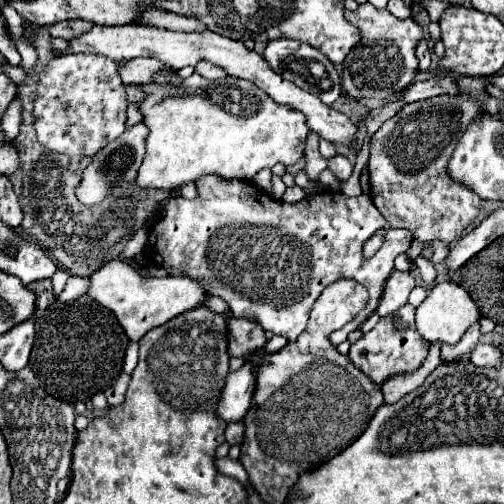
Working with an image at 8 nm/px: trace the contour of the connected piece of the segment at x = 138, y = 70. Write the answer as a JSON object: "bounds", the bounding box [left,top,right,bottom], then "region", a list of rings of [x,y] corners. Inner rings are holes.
{"bounds":[118,58,174,84],"region":[[[136,58],[130,62],[120,62],[118,68],[120,68],[120,76],[124,84],[130,84],[130,82],[132,84],[152,84],[156,78],[156,72],[164,68],[174,72],[174,68],[170,68],[168,64],[162,64],[152,58]]]}

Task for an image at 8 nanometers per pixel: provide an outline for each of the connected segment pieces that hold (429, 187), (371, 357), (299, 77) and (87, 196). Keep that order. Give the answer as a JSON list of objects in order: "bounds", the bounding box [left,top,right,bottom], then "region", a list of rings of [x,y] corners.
[{"bounds":[368,76,484,244],"region":[[[464,76],[458,84],[462,94],[406,104],[372,136],[368,162],[372,202],[392,228],[406,228],[420,242],[438,238],[450,244],[464,234],[480,210],[480,198],[446,176],[446,164],[466,124],[482,112],[480,94],[484,92],[484,78]]]},{"bounds":[348,304,428,386],"region":[[[404,304],[394,314],[380,318],[380,322],[370,332],[366,332],[356,344],[352,344],[348,360],[358,370],[362,370],[376,386],[382,386],[390,376],[418,370],[426,354],[428,354],[428,348],[426,344],[422,344],[422,338],[414,328],[414,306]]]},{"bounds":[262,38,342,104],"region":[[[278,38],[278,40],[270,40],[268,46],[262,52],[262,58],[270,64],[270,68],[274,72],[278,72],[282,78],[294,82],[296,86],[304,88],[306,92],[318,96],[324,104],[334,104],[340,98],[340,90],[342,90],[342,82],[340,82],[340,74],[336,70],[336,66],[316,48],[312,48],[310,44],[298,42],[298,40],[290,40],[290,38]]]},{"bounds":[76,122,148,204],"region":[[[140,122],[130,126],[122,136],[118,136],[118,140],[114,140],[112,144],[108,144],[102,152],[98,152],[98,156],[94,156],[94,162],[84,170],[84,178],[80,182],[80,186],[76,188],[76,196],[82,204],[98,204],[106,198],[106,194],[110,192],[112,186],[118,186],[122,182],[134,180],[138,174],[138,168],[144,160],[146,154],[146,136],[148,136],[148,128]]]}]

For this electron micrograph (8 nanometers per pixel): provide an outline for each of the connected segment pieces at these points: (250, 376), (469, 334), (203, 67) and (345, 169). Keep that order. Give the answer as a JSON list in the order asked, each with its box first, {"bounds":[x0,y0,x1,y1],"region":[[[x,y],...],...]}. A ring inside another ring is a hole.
[{"bounds":[216,350,260,422],"region":[[[256,350],[250,360],[236,372],[230,372],[226,376],[226,386],[222,388],[216,416],[224,422],[238,422],[244,418],[244,412],[250,408],[250,400],[254,394],[254,370],[252,360],[260,356],[260,350]]]},{"bounds":[450,322,480,356],"region":[[[476,322],[474,326],[470,326],[470,328],[466,330],[466,334],[462,336],[462,340],[450,350],[450,354],[452,354],[452,356],[462,356],[462,354],[470,352],[470,350],[478,344],[478,338],[480,338],[480,324]]]},{"bounds":[196,60,228,80],"region":[[[200,60],[200,62],[196,64],[196,72],[198,72],[200,76],[208,78],[208,80],[218,80],[218,78],[226,78],[226,76],[228,76],[226,70],[222,70],[222,68],[206,62],[206,60]]]},{"bounds":[328,154,352,180],"region":[[[336,154],[336,156],[332,156],[332,158],[328,160],[328,168],[334,172],[334,176],[336,176],[338,180],[348,180],[350,174],[352,174],[352,164],[350,164],[350,160],[348,160],[346,156],[340,156],[340,154]]]}]

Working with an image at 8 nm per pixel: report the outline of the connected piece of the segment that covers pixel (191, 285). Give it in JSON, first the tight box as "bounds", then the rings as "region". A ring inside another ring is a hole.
{"bounds":[88,260,208,342],"region":[[[112,260],[104,264],[98,272],[94,272],[88,296],[92,296],[104,308],[110,308],[116,314],[118,322],[122,324],[126,336],[138,342],[148,330],[158,328],[180,314],[204,306],[208,292],[202,288],[202,284],[186,276],[144,278],[124,260]]]}

